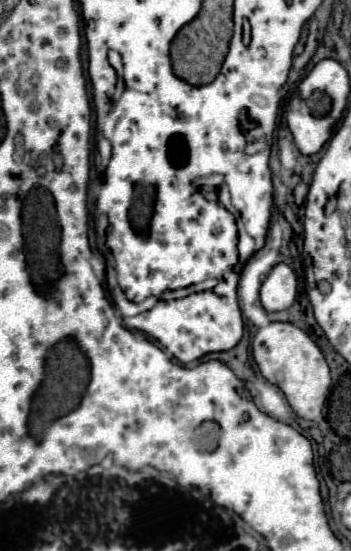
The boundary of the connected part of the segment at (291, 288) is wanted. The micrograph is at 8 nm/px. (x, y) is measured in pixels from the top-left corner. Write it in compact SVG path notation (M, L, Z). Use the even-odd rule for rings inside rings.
M277 264L261 286L261 306L267 312L279 312L293 304L297 296L297 278L287 264Z

